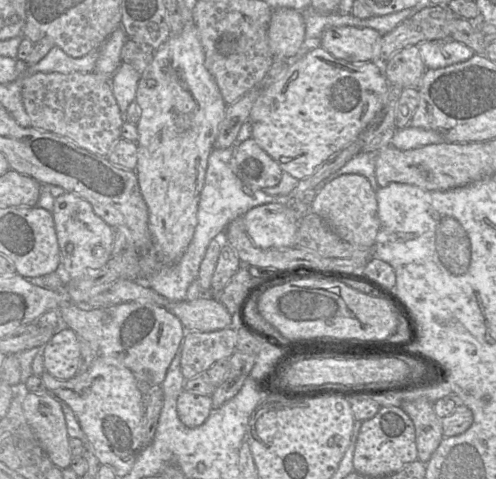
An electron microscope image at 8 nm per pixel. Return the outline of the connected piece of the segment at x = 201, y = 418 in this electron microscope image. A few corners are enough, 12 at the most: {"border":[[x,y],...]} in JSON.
{"border":[[182,390],[177,414],[188,428],[202,425],[211,396]]}

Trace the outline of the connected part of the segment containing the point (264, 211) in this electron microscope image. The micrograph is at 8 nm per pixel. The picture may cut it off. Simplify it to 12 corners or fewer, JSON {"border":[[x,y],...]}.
{"border":[[281,203],[243,216],[260,248],[294,246],[298,222]]}

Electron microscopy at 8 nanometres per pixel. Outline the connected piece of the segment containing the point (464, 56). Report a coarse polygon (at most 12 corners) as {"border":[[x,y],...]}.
{"border":[[452,38],[417,45],[427,69],[470,59],[475,52]]}

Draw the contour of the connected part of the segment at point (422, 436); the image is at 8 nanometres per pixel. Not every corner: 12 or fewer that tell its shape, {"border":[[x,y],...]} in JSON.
{"border":[[433,403],[401,405],[414,424],[417,459],[428,462],[444,438]]}

